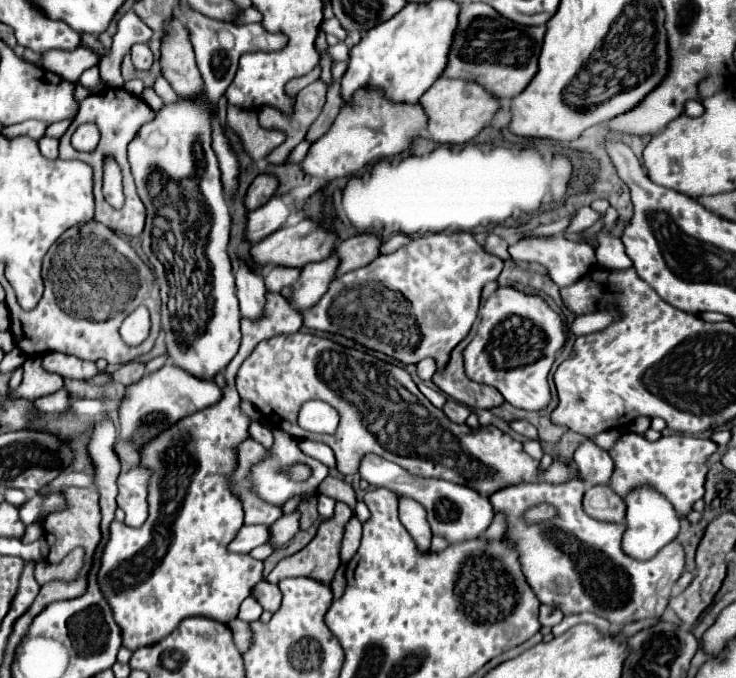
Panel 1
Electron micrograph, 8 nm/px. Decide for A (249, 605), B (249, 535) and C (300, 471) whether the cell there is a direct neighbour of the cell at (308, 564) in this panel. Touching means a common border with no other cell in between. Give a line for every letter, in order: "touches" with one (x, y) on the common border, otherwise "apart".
A: apart
B: apart
C: apart

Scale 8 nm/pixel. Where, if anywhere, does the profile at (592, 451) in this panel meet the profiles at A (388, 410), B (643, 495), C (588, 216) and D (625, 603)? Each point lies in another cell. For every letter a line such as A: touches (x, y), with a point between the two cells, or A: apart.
A: touches (577, 467)
B: apart
C: apart
D: touches (584, 481)

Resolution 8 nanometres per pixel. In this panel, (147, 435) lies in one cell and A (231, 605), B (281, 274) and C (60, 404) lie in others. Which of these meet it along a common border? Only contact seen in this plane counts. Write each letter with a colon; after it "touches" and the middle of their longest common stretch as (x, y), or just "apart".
A: touches (176, 424)
B: apart
C: apart

